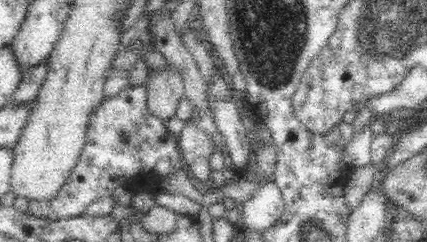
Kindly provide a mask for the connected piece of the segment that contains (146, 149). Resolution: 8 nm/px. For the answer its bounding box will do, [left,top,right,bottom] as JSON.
[27,83,186,220]

